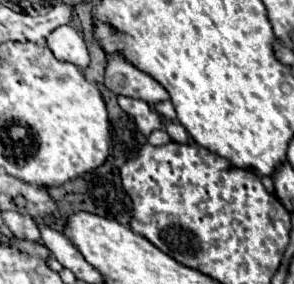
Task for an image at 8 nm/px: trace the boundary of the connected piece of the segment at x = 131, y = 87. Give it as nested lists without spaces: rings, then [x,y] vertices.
[[[118,52],[108,56],[104,84],[114,94],[138,98],[148,104],[158,104],[158,102],[164,102],[170,98],[168,92],[154,78],[140,72],[132,64],[128,64]]]

